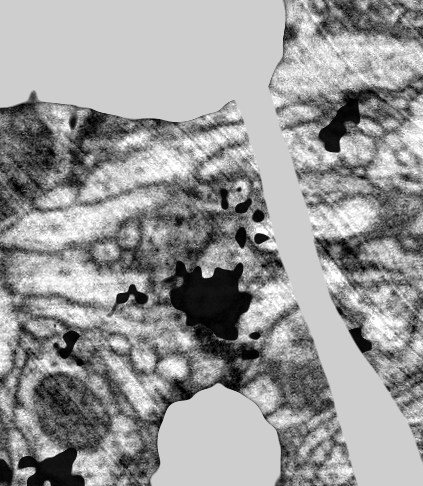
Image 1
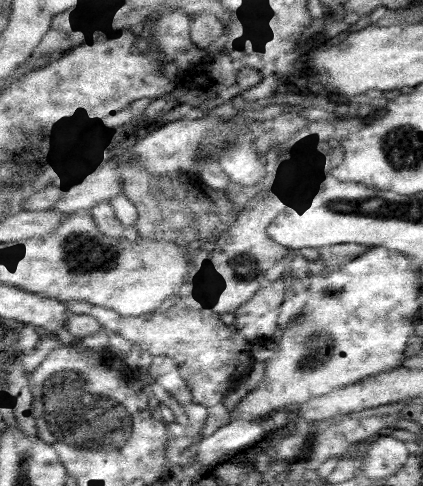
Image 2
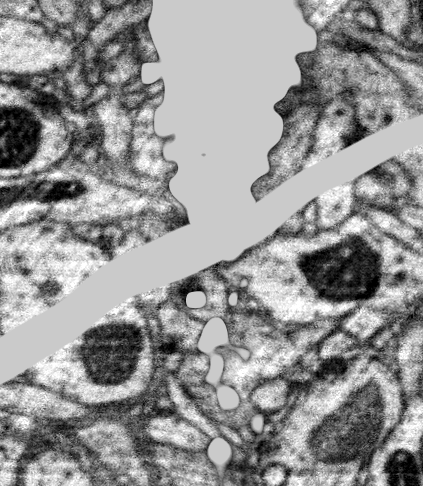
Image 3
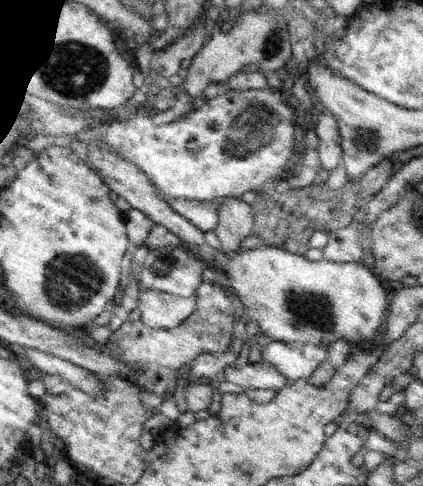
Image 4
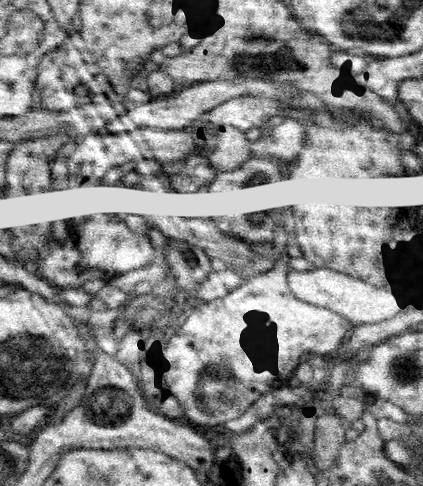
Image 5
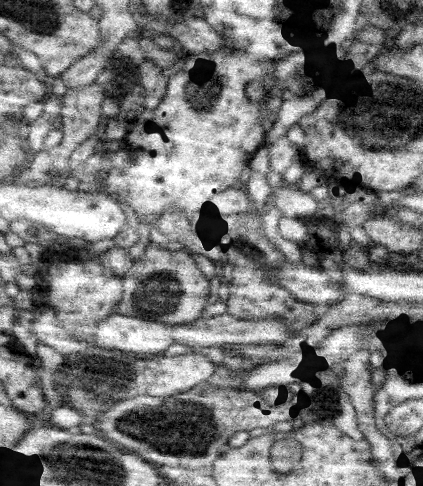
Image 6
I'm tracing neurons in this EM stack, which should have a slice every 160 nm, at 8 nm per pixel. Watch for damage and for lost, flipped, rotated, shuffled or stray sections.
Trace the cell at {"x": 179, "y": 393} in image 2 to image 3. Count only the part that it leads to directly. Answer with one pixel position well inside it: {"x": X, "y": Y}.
{"x": 272, "y": 397}

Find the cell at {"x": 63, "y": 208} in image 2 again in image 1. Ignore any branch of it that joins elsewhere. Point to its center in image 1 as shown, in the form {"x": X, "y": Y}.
{"x": 174, "y": 161}

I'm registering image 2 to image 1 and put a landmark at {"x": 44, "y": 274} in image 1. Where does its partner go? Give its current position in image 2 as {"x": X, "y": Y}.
{"x": 56, "y": 270}

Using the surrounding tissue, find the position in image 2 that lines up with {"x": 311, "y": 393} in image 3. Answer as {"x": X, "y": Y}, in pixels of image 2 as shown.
{"x": 120, "y": 379}

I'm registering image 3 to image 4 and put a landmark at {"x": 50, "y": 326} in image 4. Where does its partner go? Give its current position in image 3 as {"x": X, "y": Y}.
{"x": 109, "y": 398}

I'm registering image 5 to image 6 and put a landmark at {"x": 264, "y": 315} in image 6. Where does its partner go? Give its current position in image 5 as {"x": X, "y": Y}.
{"x": 163, "y": 157}

